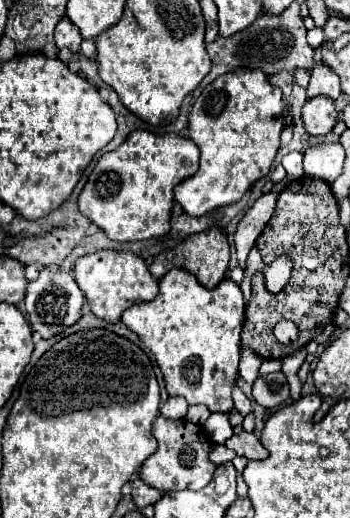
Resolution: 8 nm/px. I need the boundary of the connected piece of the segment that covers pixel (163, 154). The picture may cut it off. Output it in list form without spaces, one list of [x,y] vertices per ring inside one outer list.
[[[130,133],[118,149],[104,153],[96,163],[78,199],[80,213],[96,223],[108,239],[118,243],[162,237],[170,231],[170,211],[174,205],[172,189],[198,171],[198,155],[200,151],[190,139],[174,133]]]

